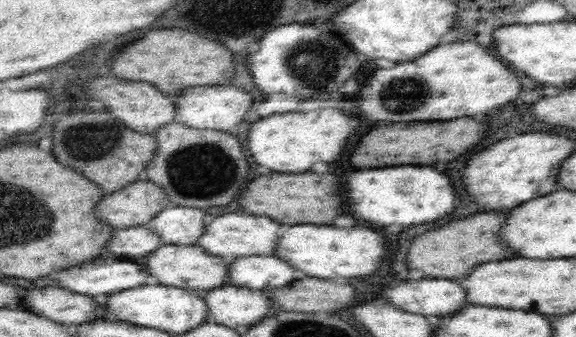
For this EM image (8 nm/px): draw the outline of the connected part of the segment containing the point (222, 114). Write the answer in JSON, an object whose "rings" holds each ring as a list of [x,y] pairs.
{"rings":[[[230,84],[188,87],[172,98],[172,101],[175,110],[173,121],[196,130],[220,131],[230,128],[242,118],[242,114],[250,106],[250,96]]]}

